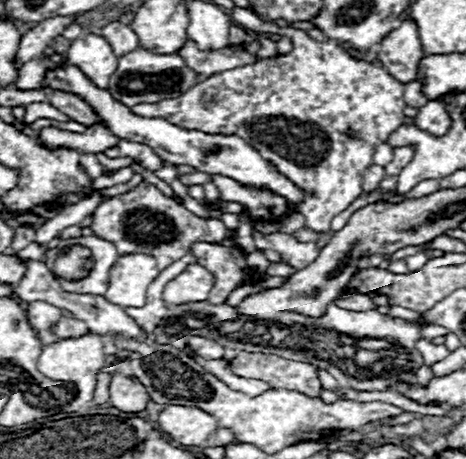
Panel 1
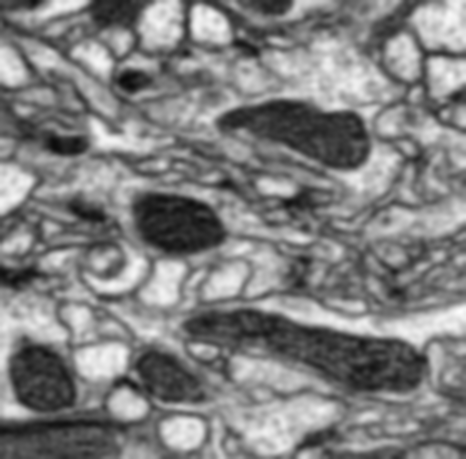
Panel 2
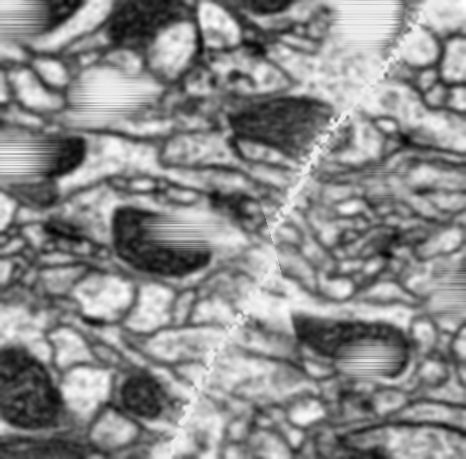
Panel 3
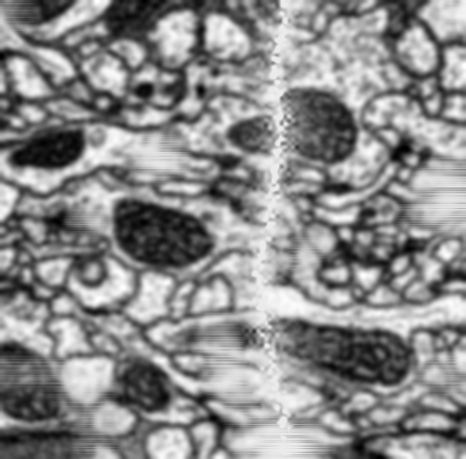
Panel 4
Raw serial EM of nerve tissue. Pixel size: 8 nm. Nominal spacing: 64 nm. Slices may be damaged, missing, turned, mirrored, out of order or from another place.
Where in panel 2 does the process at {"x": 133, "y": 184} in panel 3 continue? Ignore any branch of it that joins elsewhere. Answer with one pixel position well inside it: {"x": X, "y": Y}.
{"x": 157, "y": 166}

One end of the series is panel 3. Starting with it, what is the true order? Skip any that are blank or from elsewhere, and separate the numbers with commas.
3, 4, 2, 1

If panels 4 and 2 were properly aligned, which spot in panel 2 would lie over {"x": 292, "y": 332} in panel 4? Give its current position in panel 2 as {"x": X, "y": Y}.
{"x": 309, "y": 341}

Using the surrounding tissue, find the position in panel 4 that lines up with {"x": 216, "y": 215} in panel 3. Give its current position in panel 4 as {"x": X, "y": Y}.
{"x": 217, "y": 206}

